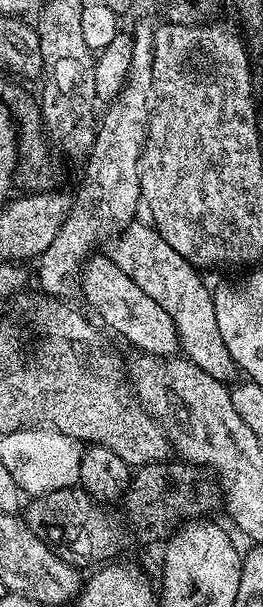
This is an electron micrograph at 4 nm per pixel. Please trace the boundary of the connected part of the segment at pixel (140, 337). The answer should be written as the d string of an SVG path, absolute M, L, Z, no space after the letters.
M96 254L82 266L81 295L101 315L105 322L123 339L128 339L136 352L145 355L171 357L180 350L179 334L173 325L173 317L157 305L137 281L133 281L106 254Z

